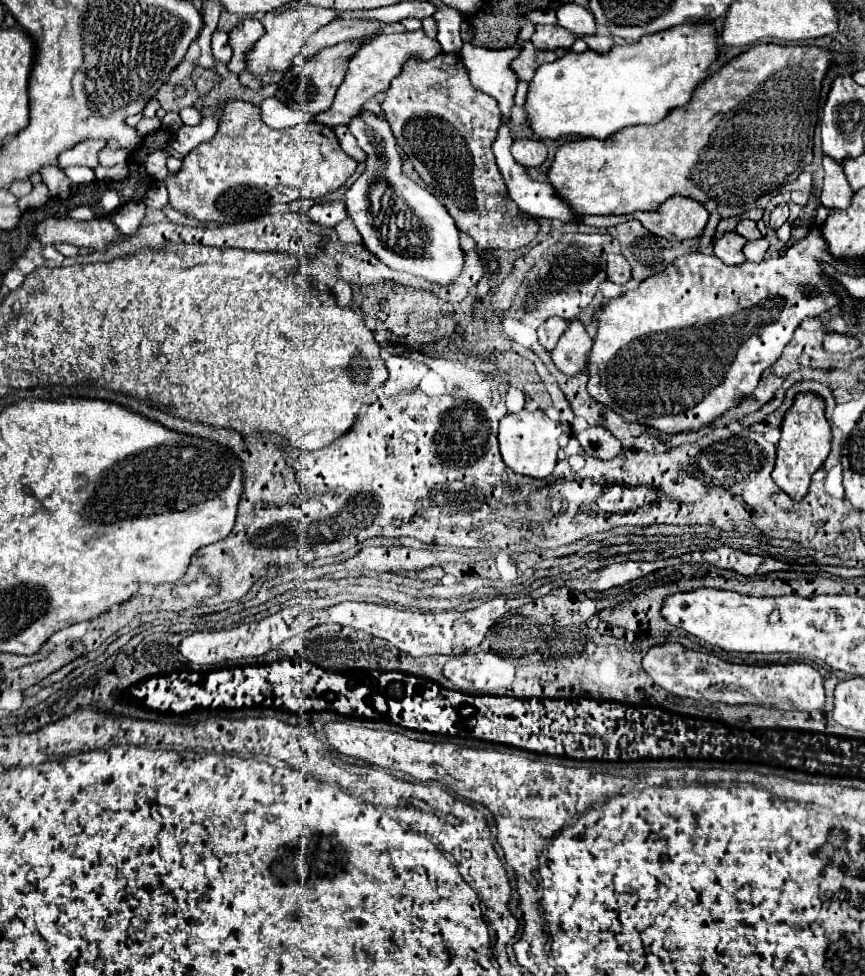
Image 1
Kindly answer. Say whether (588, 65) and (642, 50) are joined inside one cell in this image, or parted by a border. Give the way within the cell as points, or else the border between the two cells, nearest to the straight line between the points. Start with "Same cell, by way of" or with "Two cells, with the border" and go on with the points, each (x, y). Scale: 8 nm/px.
Same cell, by way of (629, 68)

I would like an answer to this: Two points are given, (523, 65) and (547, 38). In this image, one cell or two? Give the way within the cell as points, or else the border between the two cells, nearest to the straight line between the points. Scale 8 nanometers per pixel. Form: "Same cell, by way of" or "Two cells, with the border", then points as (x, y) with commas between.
Two cells, with the border (530, 40), (531, 43), (533, 43), (533, 45), (537, 49), (540, 49), (541, 51), (555, 50), (560, 48), (568, 50)

